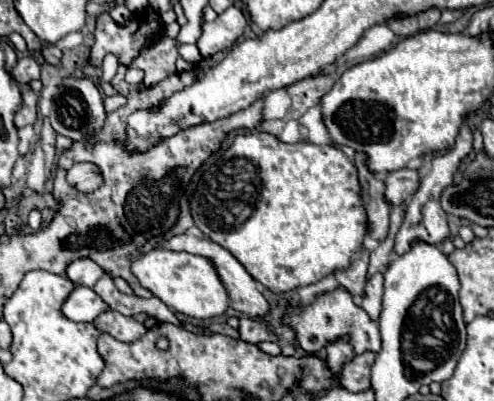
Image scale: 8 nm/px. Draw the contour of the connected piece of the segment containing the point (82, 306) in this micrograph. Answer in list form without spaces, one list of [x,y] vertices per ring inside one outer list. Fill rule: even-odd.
[[[77,285],[61,307],[63,315],[77,323],[89,323],[107,309],[109,309],[109,305],[103,303],[103,299],[93,289],[83,287],[83,285]]]

